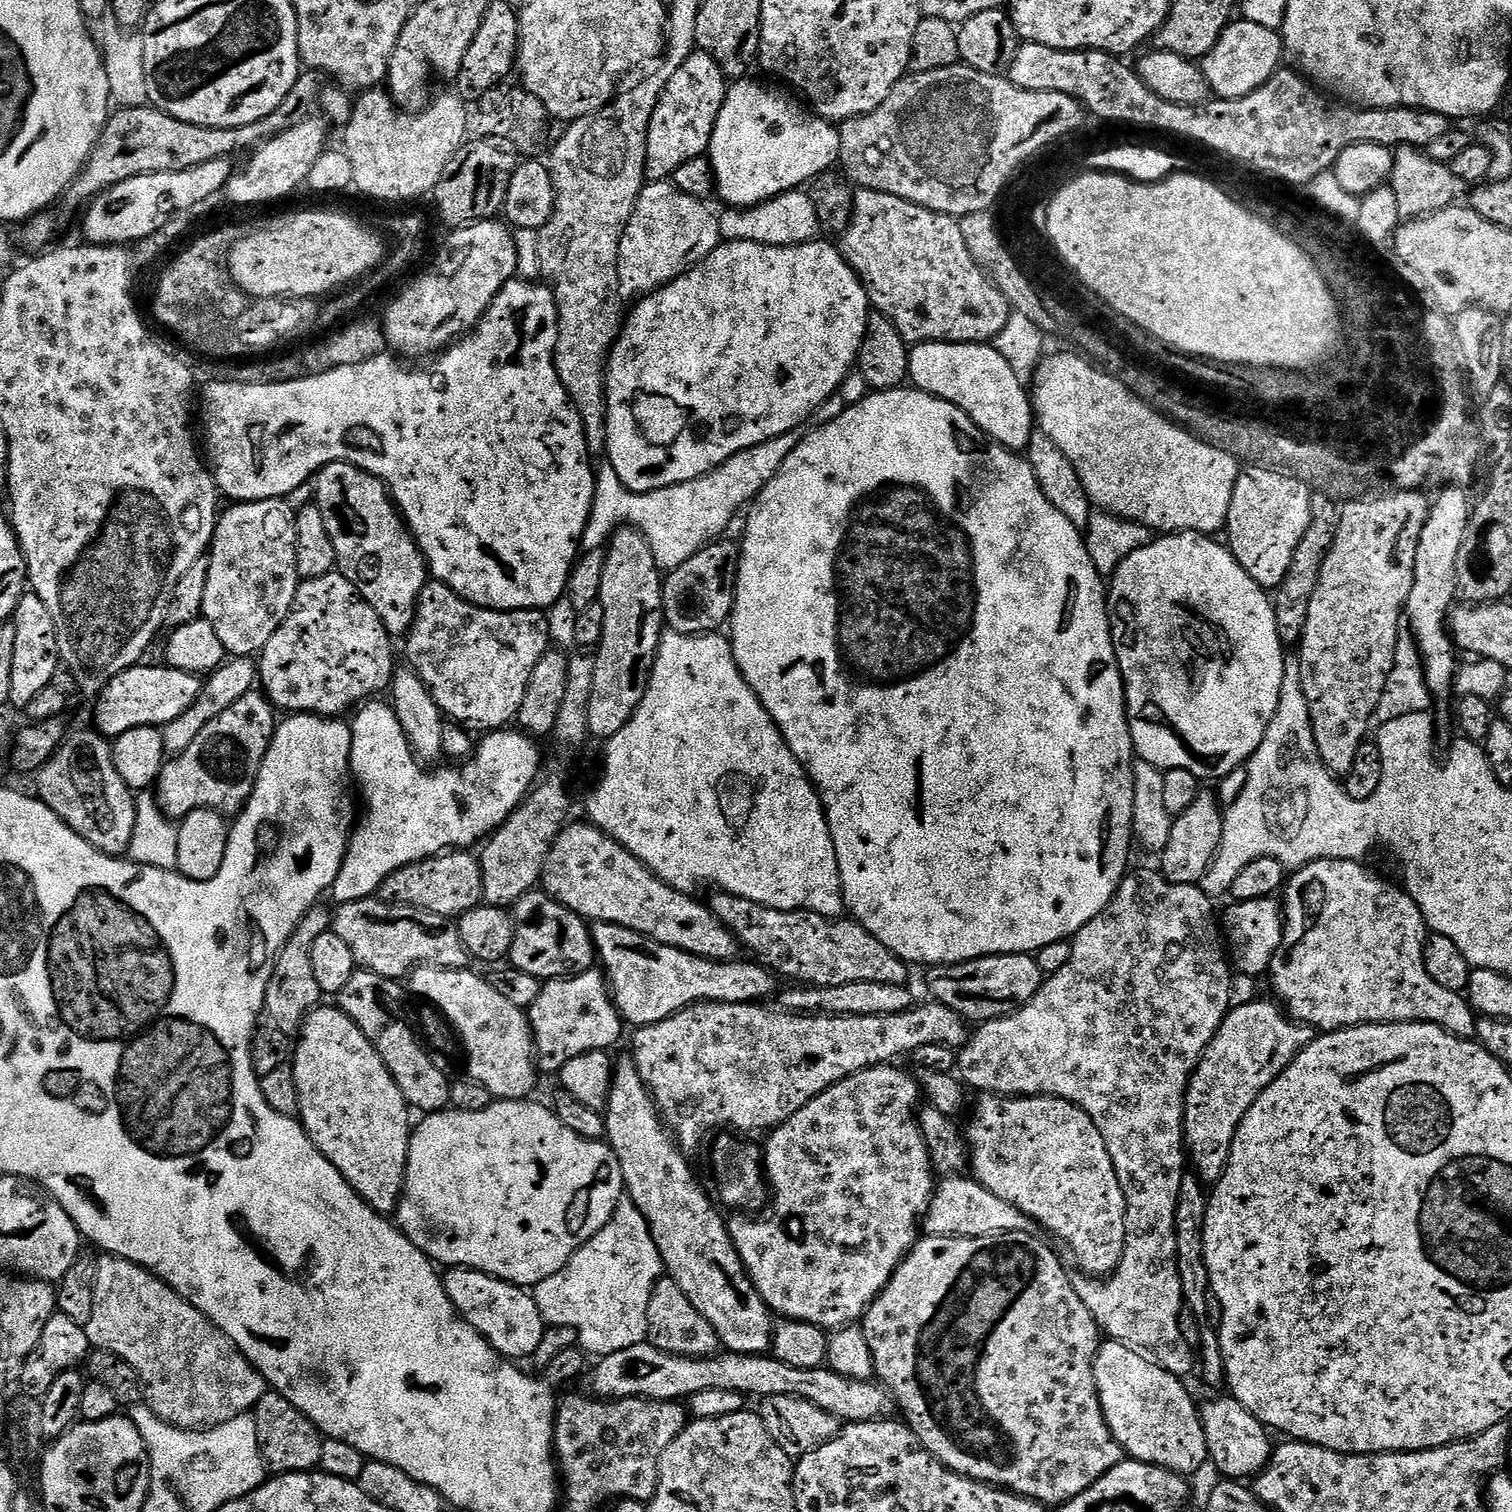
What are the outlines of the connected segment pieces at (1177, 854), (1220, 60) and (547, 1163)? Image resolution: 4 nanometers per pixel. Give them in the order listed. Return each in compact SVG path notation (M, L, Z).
M1199 791L1188 809L1173 819L1170 837L1158 858L1161 875L1176 885L1197 885L1220 849L1223 813L1215 793Z
M1236 18L1225 26L1218 42L1204 55L1202 71L1213 97L1233 100L1263 86L1281 67L1280 56L1282 60L1284 55L1284 41L1280 32Z
M532 1098L523 1100L496 1100L486 1110L477 1112L458 1112L445 1110L429 1112L412 1130L406 1168L404 1170L404 1188L400 1191L400 1202L396 1205L394 1223L418 1250L427 1254L429 1260L448 1268L473 1268L475 1272L485 1272L499 1280L521 1286L535 1286L546 1278L563 1272L570 1258L598 1230L602 1230L610 1222L614 1210L625 1195L622 1170L618 1166L618 1158L612 1153L604 1140L587 1140L574 1130L566 1130L551 1107L535 1104Z

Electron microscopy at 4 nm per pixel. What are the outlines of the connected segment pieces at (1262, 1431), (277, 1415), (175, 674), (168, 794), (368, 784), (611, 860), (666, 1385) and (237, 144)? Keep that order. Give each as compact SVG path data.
M1220 1394L1217 1400L1212 1400L1208 1405L1200 1408L1200 1421L1206 1434L1206 1446L1208 1447L1208 1459L1211 1467L1216 1467L1221 1477L1237 1482L1255 1478L1263 1472L1268 1465L1268 1459L1272 1457L1274 1443L1270 1437L1269 1429L1264 1427L1262 1421L1242 1402L1238 1402L1230 1394Z
M265 1391L254 1409L258 1446L267 1471L272 1474L285 1472L311 1472L320 1463L322 1433L278 1392Z
M167 666L144 667L127 668L98 693L94 724L101 736L115 738L138 726L160 728L174 722L174 718L178 718L178 714L187 710L194 698L198 698L202 680L197 673L183 672Z
M253 690L238 698L230 710L222 710L214 722L206 722L198 738L186 750L175 753L160 772L154 792L161 810L176 822L199 808L209 808L225 818L239 814L252 797L268 741L277 730L275 715L271 700L263 691Z
M365 703L355 713L357 716L350 720L352 730L350 772L353 777L356 775L356 780L360 783L360 792L368 803L368 809L365 810L360 825L357 828L355 825L351 833L348 852L344 855L344 861L338 870L338 878L334 878L330 889L330 896L336 899L337 905L375 897L384 880L390 878L390 874L394 874L402 866L419 860L429 860L431 856L438 856L449 850L468 850L473 847L471 844L479 845L485 838L503 829L506 818L510 818L510 814L524 801L524 797L528 795L542 772L540 752L536 749L537 741L520 730L489 731L485 735L488 737L481 744L479 741L475 745L471 757L465 759L459 766L448 766L452 768L427 772L424 769L427 767L417 759L408 744L391 703L372 703Z
M591 822L583 823L569 823L556 835L556 841L552 843L550 854L544 863L543 891L553 896L559 904L566 906L571 912L584 917L585 921L626 926L666 946L674 946L678 950L707 960L731 962L737 959L736 936L716 917L707 903L699 904L698 901L692 900L696 898L691 895L672 888L665 880L657 878L641 860L634 858L634 854L627 852L614 837L606 835Z
M645 1342L638 1346L630 1346L626 1350L618 1350L614 1354L603 1357L597 1364L600 1365L592 1372L593 1390L591 1389L591 1391L597 1397L609 1400L625 1400L631 1396L639 1396L646 1400L684 1402L694 1394L698 1394L698 1390L730 1390L731 1392L739 1392L745 1398L751 1398L751 1396L756 1396L755 1398L766 1396L802 1398L806 1402L814 1402L814 1406L820 1407L840 1422L879 1420L891 1417L894 1412L892 1397L888 1395L887 1388L879 1383L847 1380L827 1366L798 1370L798 1366L786 1366L786 1362L776 1359L771 1354L747 1356L746 1354L724 1350L714 1356L703 1356L701 1360L691 1360L689 1356L671 1356L662 1350L658 1350L653 1344Z
M301 71L290 94L282 98L279 106L270 114L266 114L266 118L258 122L250 122L250 126L229 128L198 126L176 120L160 108L151 106L120 108L113 111L104 124L104 129L100 131L100 136L96 139L96 144L92 147L92 153L88 156L83 170L76 175L75 180L64 193L63 203L66 202L70 207L80 210L89 200L102 194L110 186L118 182L126 182L126 178L151 172L181 172L190 170L190 166L202 166L202 162L236 158L239 152L247 153L264 141L272 140L278 134L290 131L295 124L309 119L317 107L321 87L321 77L315 71Z

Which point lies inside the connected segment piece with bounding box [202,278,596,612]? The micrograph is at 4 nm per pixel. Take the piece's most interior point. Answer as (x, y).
(492, 474)

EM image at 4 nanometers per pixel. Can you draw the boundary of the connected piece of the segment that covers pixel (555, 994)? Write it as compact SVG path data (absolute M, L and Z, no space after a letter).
M600 970L547 981L526 1015L532 1026L536 1067L541 1073L559 1073L560 1068L566 1066L570 1058L578 1058L578 1054L612 1050L626 1031L620 1011L612 1003L607 979Z

